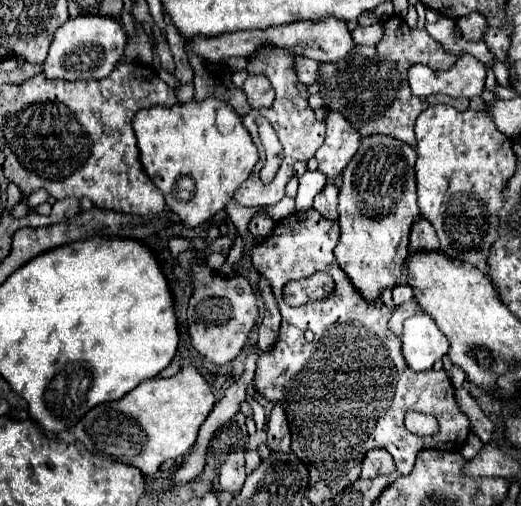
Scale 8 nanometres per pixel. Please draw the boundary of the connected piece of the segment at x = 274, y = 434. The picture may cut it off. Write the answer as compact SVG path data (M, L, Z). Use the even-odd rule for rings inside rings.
M274 404L274 410L268 418L268 444L270 444L270 450L282 450L282 452L290 450L290 444L292 444L290 424L280 404Z

